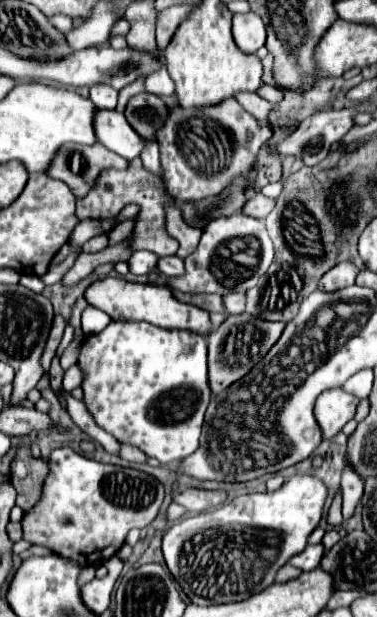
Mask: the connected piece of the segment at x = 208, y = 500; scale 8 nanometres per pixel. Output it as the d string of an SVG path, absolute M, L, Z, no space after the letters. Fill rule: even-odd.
M187 489L185 493L177 495L173 501L183 505L189 513L201 513L209 507L221 505L227 499L225 491L199 491L199 489Z

